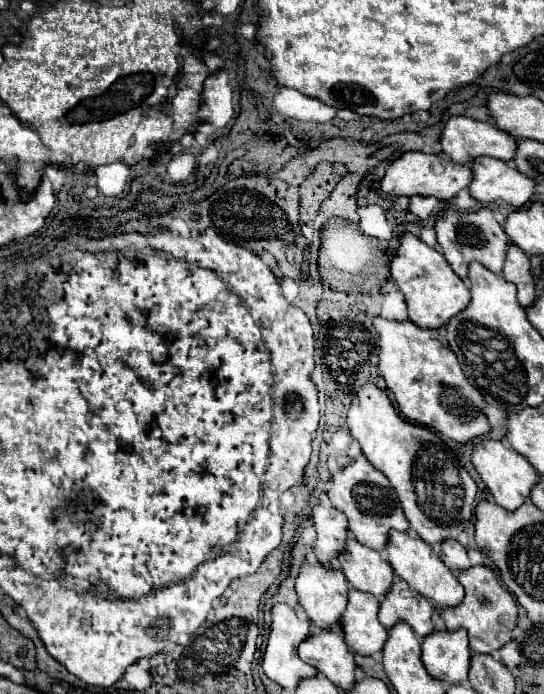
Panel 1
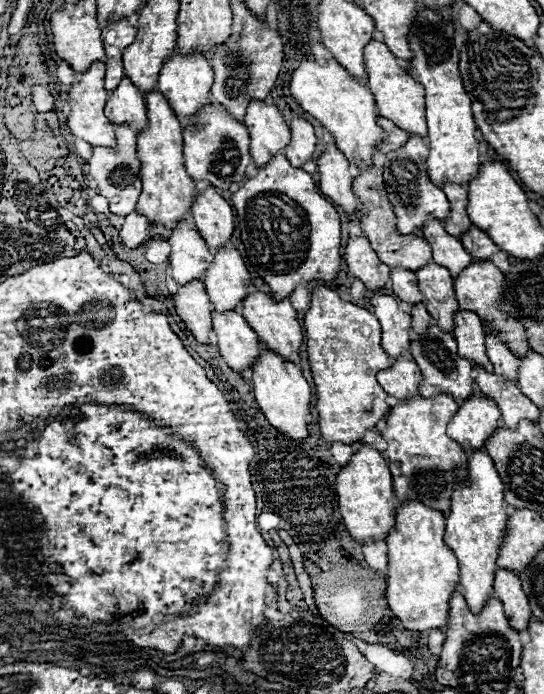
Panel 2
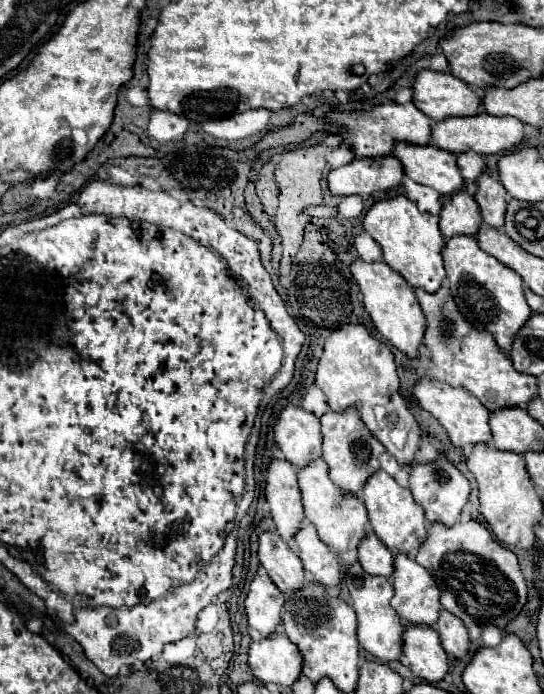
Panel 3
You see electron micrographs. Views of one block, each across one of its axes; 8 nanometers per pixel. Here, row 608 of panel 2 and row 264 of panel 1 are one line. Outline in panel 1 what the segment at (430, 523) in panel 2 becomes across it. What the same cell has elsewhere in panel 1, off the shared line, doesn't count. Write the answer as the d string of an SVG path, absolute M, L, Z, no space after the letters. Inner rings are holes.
M410 232L400 238L400 248L392 260L390 270L394 282L406 298L410 320L414 320L414 324L420 328L446 328L446 324L470 304L468 286L454 274L446 258Z

